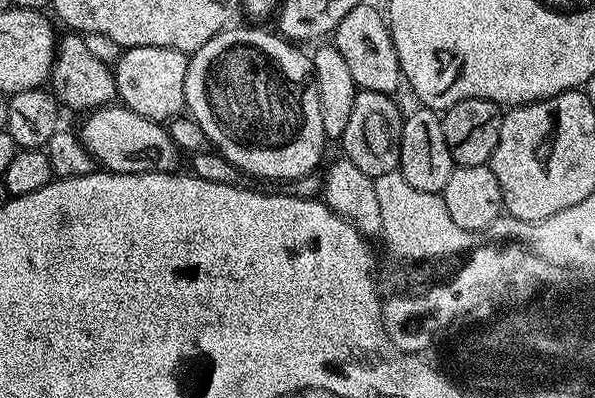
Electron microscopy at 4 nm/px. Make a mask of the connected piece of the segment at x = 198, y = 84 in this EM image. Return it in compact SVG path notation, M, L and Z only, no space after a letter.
M238 26L219 30L216 36L212 36L212 40L208 40L208 44L204 44L199 50L189 55L190 63L186 69L186 79L184 80L184 94L186 96L186 110L189 117L196 120L196 124L200 124L200 128L204 128L204 134L208 136L210 146L217 153L220 153L234 165L237 170L241 170L243 175L254 178L271 178L274 182L283 182L289 184L295 182L297 178L303 178L309 174L315 173L323 165L322 153L326 150L328 139L324 132L324 123L320 121L320 96L316 88L316 80L314 79L314 64L309 53L305 54L305 49L299 48L295 43L279 36L277 33L269 34L266 30L253 30L250 26Z

